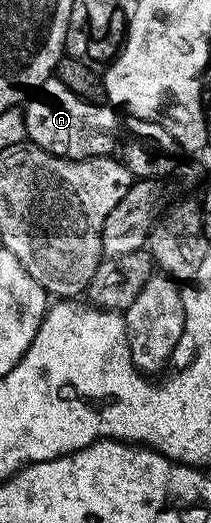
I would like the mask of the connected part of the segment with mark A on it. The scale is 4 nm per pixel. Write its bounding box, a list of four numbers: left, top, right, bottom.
[23,76,118,158]

